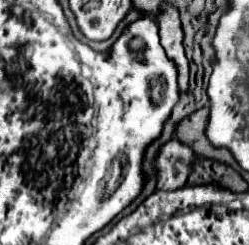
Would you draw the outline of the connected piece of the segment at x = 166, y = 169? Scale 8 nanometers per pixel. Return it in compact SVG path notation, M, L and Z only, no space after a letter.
M171 139L169 143L161 145L159 155L155 159L161 171L161 175L157 177L157 189L163 189L163 191L181 189L187 183L193 159L195 159L195 153L177 139Z

